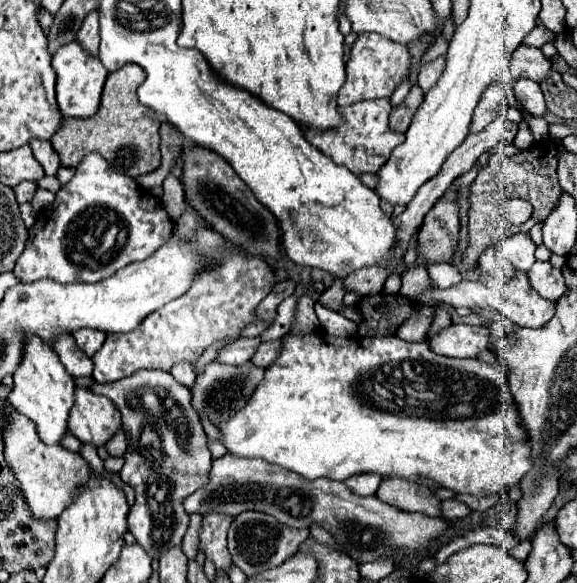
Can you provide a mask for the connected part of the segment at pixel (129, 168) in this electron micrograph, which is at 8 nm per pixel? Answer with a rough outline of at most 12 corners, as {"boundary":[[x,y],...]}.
{"boundary":[[136,63],[108,75],[100,109],[62,119],[62,167],[100,153],[128,177],[160,165],[160,121]]}

